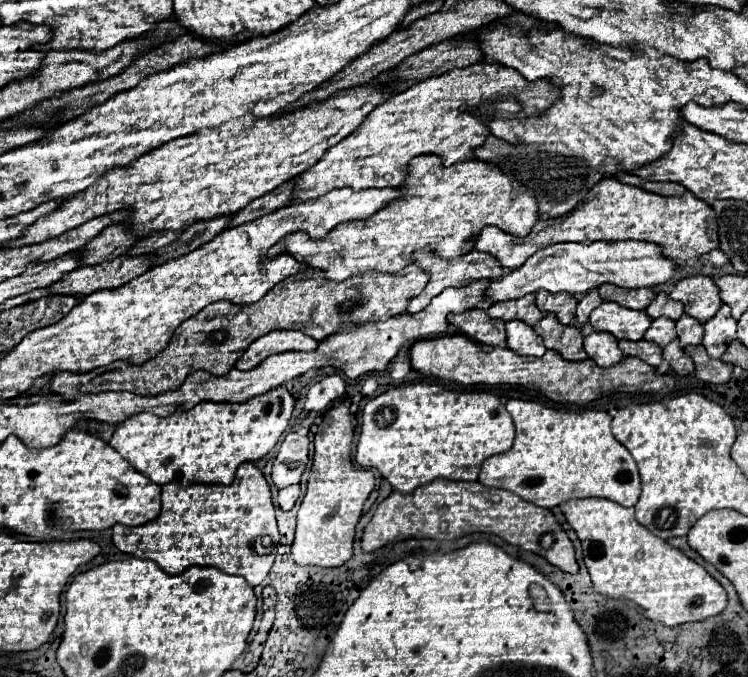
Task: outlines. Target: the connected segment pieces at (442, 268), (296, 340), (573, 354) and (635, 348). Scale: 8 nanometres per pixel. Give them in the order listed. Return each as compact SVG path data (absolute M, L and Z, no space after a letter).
M426 247L420 250L420 252L416 252L414 256L416 256L416 262L414 262L414 264L418 264L420 268L426 268L426 272L430 274L430 282L428 282L428 286L408 304L408 308L406 308L408 314L416 314L418 310L426 308L426 306L430 304L430 300L432 300L434 296L438 296L444 288L450 288L450 286L462 288L462 286L472 284L474 280L482 280L482 278L484 278L484 280L490 280L490 282L492 282L492 280L498 280L498 278L504 276L502 264L500 264L494 256L490 256L490 254L486 254L486 252L478 252L478 250L474 250L474 252L466 254L466 256L460 256L460 258L444 260L444 258L440 258L430 247Z
M276 330L270 332L256 342L248 346L248 350L242 354L242 358L236 362L238 370L250 370L256 368L260 362L264 362L272 354L288 352L288 350L316 350L318 342L304 332L296 330Z
M546 314L536 326L536 334L542 336L546 348L556 350L564 360L586 360L588 354L582 348L582 332L576 326L564 326L556 320L556 316Z
M620 340L618 344L626 356L636 356L636 358L648 362L650 366L658 366L662 362L662 348L658 344L652 344L646 340L638 340L638 342Z

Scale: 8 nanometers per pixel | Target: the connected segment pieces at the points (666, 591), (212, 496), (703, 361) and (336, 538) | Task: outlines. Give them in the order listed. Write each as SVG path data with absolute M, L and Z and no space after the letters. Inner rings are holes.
M584 498L568 500L560 504L560 510L582 542L584 562L596 592L610 598L628 598L642 608L642 614L646 618L662 622L664 626L680 626L686 622L706 620L726 608L726 590L720 586L720 582L716 582L700 564L690 560L684 552L676 550L666 540L654 536L648 528L638 524L634 518L634 508L624 508L606 498Z
M244 462L238 468L236 480L230 486L210 486L210 484L190 484L180 486L176 482L162 486L162 512L158 520L148 522L144 526L120 526L112 528L114 546L126 554L136 558L146 558L156 562L168 574L180 574L190 566L216 566L226 574L238 574L246 578L250 586L258 586L270 572L276 546L280 540L276 518L274 518L274 504L270 486L264 474L252 464Z
M702 344L692 346L692 348L684 348L684 352L694 360L694 366L696 366L694 374L698 380L710 382L710 384L726 384L730 380L732 364L710 358L708 352L702 348Z
M334 406L328 412L326 424L314 438L314 458L308 478L306 496L298 510L296 538L292 558L296 564L312 566L342 566L352 556L354 528L362 516L364 502L374 490L374 474L352 464L354 426L346 406Z

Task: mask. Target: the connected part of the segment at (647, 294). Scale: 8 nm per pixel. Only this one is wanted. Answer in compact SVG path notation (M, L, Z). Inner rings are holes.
M602 284L598 288L600 296L604 300L628 306L632 310L646 310L650 306L650 302L656 298L656 292L652 288L638 288L638 290L626 290L626 288L618 288L614 284Z

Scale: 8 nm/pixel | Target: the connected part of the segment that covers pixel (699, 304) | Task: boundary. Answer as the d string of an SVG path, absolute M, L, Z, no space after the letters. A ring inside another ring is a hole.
M694 274L682 278L672 294L674 300L680 300L686 308L686 314L696 318L698 322L708 322L722 306L722 300L718 296L718 286L712 282L712 278Z

